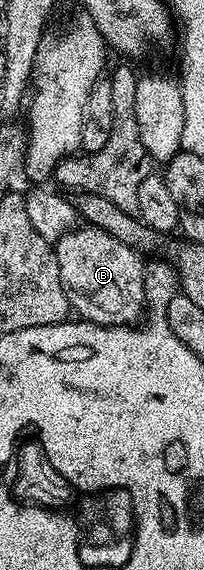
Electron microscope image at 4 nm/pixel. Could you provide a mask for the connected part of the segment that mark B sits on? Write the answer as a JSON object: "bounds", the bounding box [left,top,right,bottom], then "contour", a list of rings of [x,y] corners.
{"bounds":[54,225,146,327],"contour":[[[80,225],[75,231],[67,231],[55,243],[54,250],[58,261],[58,273],[67,288],[69,308],[75,314],[77,311],[80,314],[77,316],[81,320],[97,323],[103,327],[127,327],[135,324],[145,314],[146,296],[143,293],[143,275],[146,263],[143,258],[139,259],[141,256],[135,248],[128,247],[122,241],[118,241],[117,237],[112,237],[110,233],[98,227]]]}

